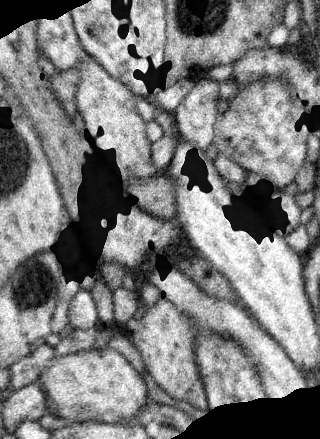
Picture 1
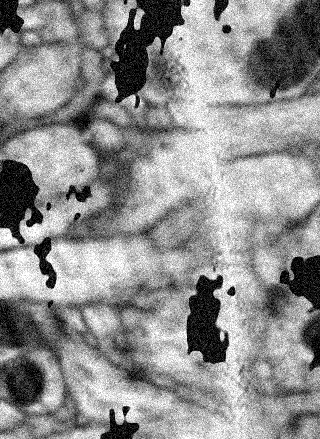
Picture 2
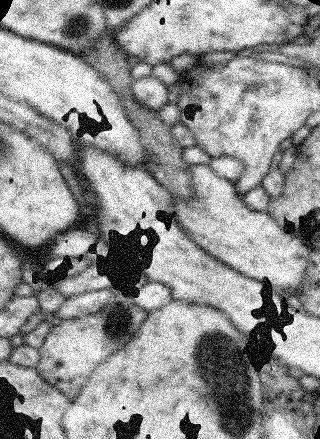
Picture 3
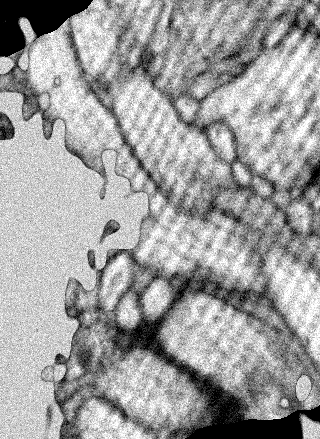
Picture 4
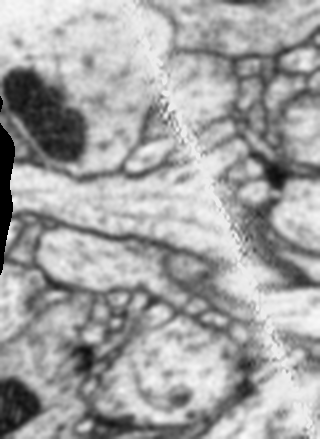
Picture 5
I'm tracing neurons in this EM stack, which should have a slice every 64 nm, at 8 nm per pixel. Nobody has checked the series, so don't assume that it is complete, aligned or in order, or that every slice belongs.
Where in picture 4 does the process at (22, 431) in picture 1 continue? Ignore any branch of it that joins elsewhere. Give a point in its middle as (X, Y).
(47, 373)

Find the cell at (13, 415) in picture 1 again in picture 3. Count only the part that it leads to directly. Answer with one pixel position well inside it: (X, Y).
(6, 323)

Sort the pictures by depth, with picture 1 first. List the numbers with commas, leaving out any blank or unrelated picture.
1, 2, 5, 3, 4

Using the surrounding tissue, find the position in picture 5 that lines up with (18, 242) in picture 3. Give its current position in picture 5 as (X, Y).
(309, 178)

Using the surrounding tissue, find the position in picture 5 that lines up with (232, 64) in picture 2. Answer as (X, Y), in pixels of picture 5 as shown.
(97, 128)

